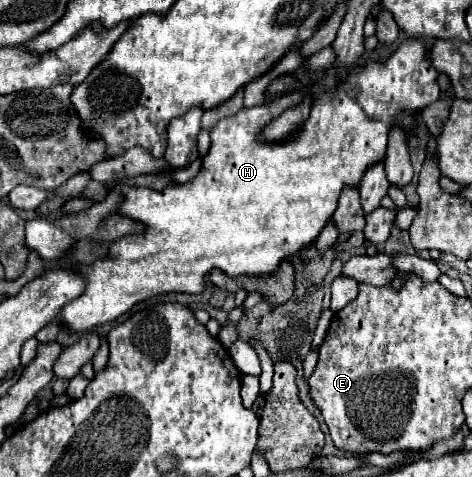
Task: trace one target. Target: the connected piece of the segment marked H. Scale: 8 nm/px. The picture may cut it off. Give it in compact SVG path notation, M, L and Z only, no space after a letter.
M408 40L390 56L386 64L370 62L364 70L352 70L348 80L340 84L334 94L320 94L312 104L308 122L294 138L290 138L290 142L260 144L256 136L262 132L268 120L280 116L280 112L300 102L300 94L284 96L276 102L264 102L258 108L242 108L236 116L224 118L212 128L212 148L204 156L202 172L194 180L186 184L170 184L162 192L150 188L126 188L126 202L120 206L120 212L144 222L148 230L146 234L130 234L112 242L107 258L97 259L90 266L65 259L66 250L72 246L72 240L66 232L52 226L44 218L26 222L28 248L36 250L46 263L80 272L88 282L80 300L66 304L58 318L74 332L90 330L96 324L116 320L136 302L148 300L156 294L200 294L204 290L204 274L208 274L212 268L220 268L228 276L276 272L280 260L288 258L318 238L320 230L336 210L340 190L346 184L358 186L366 168L384 160L390 126L398 122L404 126L404 130L410 130L414 124L412 112L422 110L440 98L436 78L438 72L424 56L424 44L420 40Z

